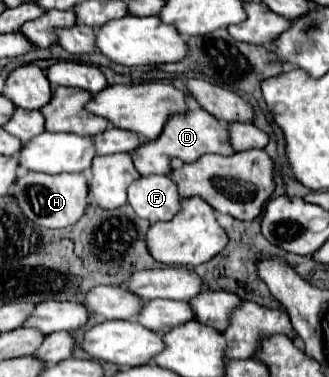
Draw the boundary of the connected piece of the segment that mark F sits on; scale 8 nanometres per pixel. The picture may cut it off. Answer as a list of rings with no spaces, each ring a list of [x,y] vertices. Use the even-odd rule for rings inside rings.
[[[142,176],[128,188],[128,202],[134,212],[150,224],[172,220],[182,208],[178,186],[170,176]]]

